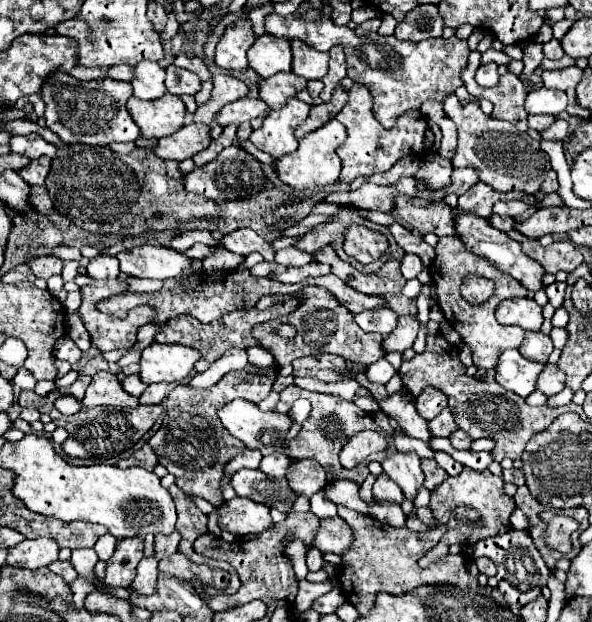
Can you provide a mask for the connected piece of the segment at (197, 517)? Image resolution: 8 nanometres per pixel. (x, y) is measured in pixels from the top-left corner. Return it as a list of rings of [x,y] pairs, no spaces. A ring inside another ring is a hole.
[[[177,484],[169,486],[169,492],[173,502],[177,504],[177,530],[183,536],[177,552],[185,554],[193,564],[209,564],[211,558],[203,558],[193,552],[193,542],[207,532],[207,516],[195,506],[191,496],[185,494]]]

